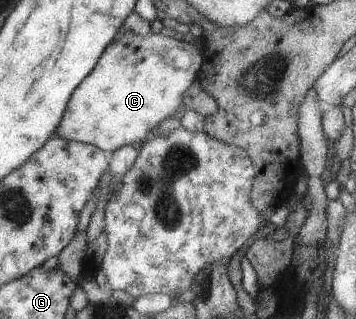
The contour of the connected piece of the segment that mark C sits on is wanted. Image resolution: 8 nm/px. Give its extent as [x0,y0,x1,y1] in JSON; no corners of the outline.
[54,29,203,154]

